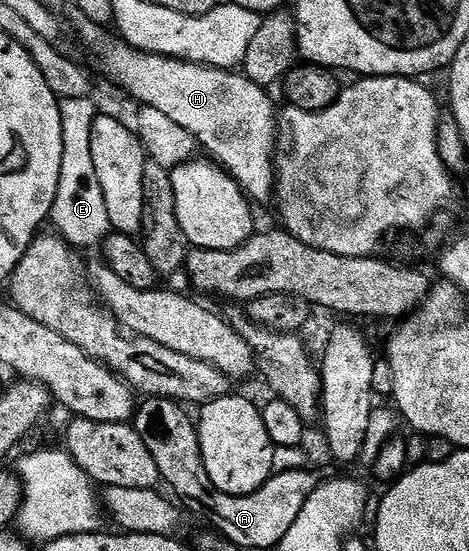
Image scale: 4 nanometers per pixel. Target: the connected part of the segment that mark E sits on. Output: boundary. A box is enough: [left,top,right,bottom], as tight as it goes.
[50,99,113,251]

